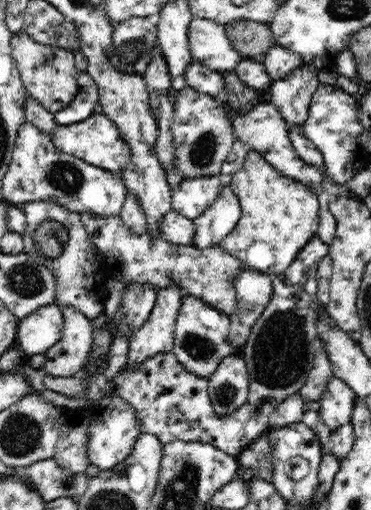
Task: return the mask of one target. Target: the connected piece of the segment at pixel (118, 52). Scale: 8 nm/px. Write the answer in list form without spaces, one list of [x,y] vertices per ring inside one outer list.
[[[131,17],[115,23],[109,62],[121,74],[142,75],[151,62],[151,50],[158,44],[155,18]]]

